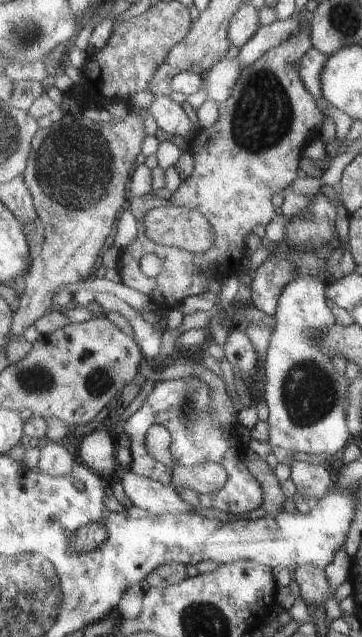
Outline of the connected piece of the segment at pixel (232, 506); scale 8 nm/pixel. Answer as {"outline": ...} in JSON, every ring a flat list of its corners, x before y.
{"outline":[[190,370,185,378,155,382,155,386,145,399,145,402,124,424,124,430,132,440,130,450,133,459,129,464,129,470,142,477,149,477,162,482,164,485,171,485,171,482,173,482,173,468,151,459,149,452,145,450,145,434,147,434,147,430,149,430,153,424,161,424,171,434,170,452,173,464,192,467,205,463,221,463,229,473,225,486,222,486,217,492,214,492,214,494,201,494,191,487,177,486,178,494,195,508,215,508,221,512,229,512,229,514,235,515,236,517,239,516,239,518,243,516,248,517,251,512,263,506,264,490,259,480,257,480,257,477,252,473,252,466,246,465,241,458,241,456,244,455,244,450,247,448,247,443,237,445,237,438,233,436,232,432,227,433,220,423,214,422,214,418,208,413,210,400,211,393,209,385,205,381,193,376]]}

